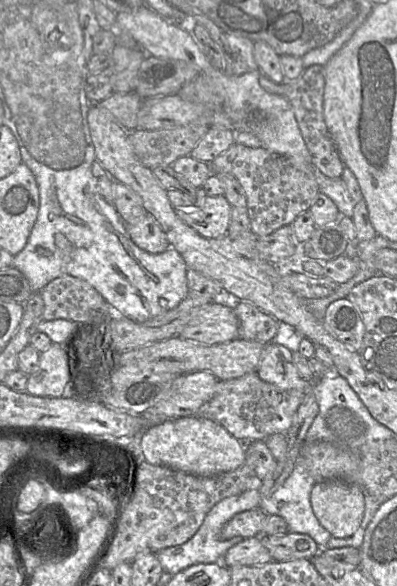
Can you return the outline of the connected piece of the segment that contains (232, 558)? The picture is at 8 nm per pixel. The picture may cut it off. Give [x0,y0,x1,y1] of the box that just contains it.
[223,536,273,566]

